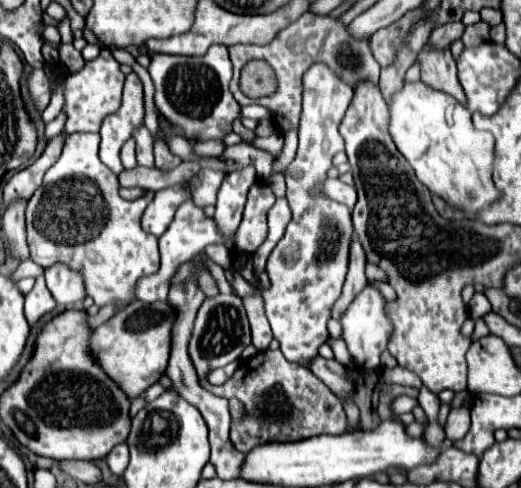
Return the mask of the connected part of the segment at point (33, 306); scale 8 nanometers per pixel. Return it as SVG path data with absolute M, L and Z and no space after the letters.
M37 276L33 290L25 296L25 318L29 320L29 324L35 324L41 316L51 312L55 306L57 306L55 298L51 296L49 288L45 286L45 278Z

